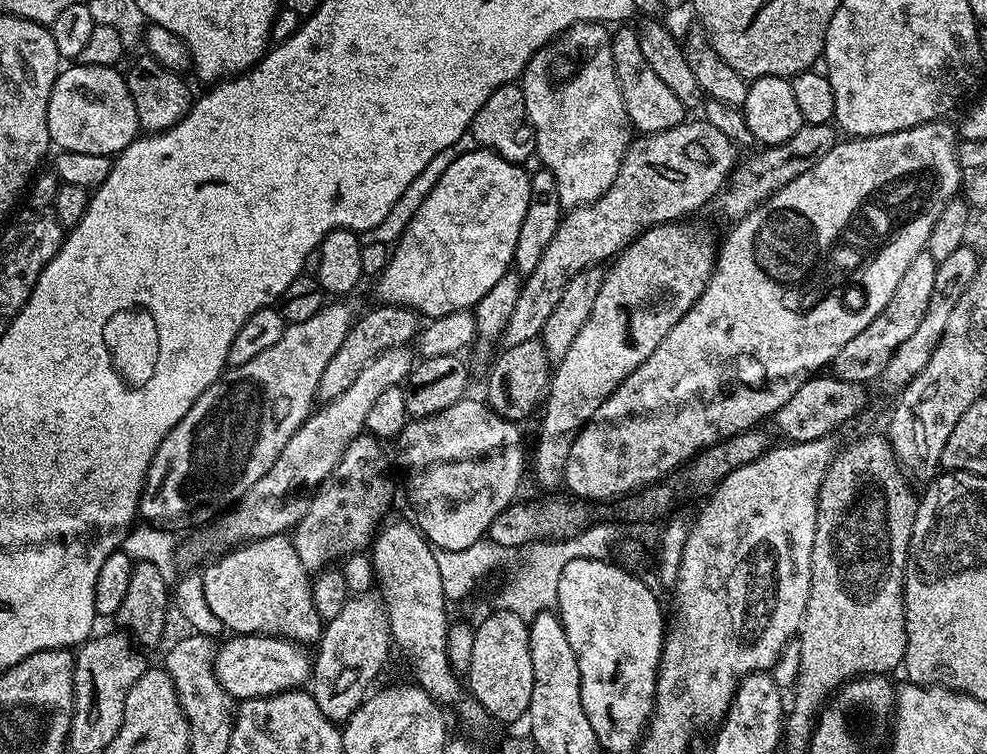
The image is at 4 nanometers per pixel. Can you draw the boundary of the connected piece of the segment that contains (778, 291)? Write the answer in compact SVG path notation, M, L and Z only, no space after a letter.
M933 122L931 124L919 124L906 130L898 130L894 134L882 134L881 136L861 136L859 138L844 138L832 147L821 160L806 174L794 178L790 186L782 186L770 197L765 204L754 209L749 216L744 216L741 220L735 221L731 225L732 233L728 236L728 241L721 243L718 248L716 258L716 271L712 273L707 290L694 302L692 309L680 319L662 338L658 350L634 370L598 406L594 418L574 438L574 446L570 446L570 462L566 462L566 474L564 475L563 487L571 495L589 502L601 502L609 500L615 502L625 496L633 495L645 488L649 484L654 484L665 479L667 472L672 472L676 467L687 465L697 452L704 451L711 444L720 444L723 440L728 440L739 432L746 432L757 427L759 420L775 417L779 408L786 406L790 398L794 398L794 390L802 386L806 381L811 380L821 370L827 369L835 360L836 355L850 342L850 338L855 338L882 314L882 310L894 298L894 290L898 290L898 282L902 279L902 274L906 274L910 262L918 258L920 252L925 251L928 246L928 239L934 230L938 216L942 210L946 209L947 203L957 199L962 188L962 169L958 162L956 146L958 143L958 132L952 128L948 122Z

